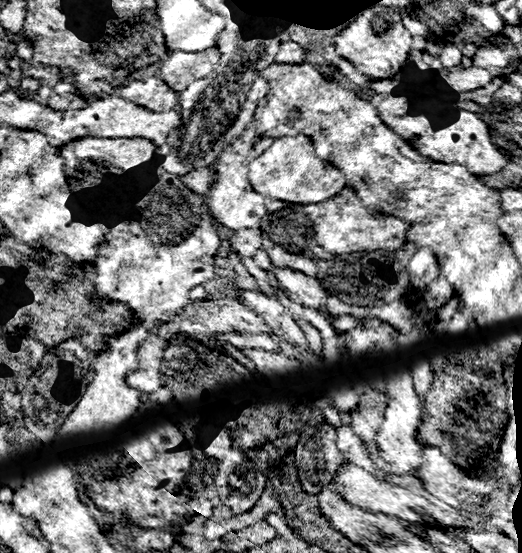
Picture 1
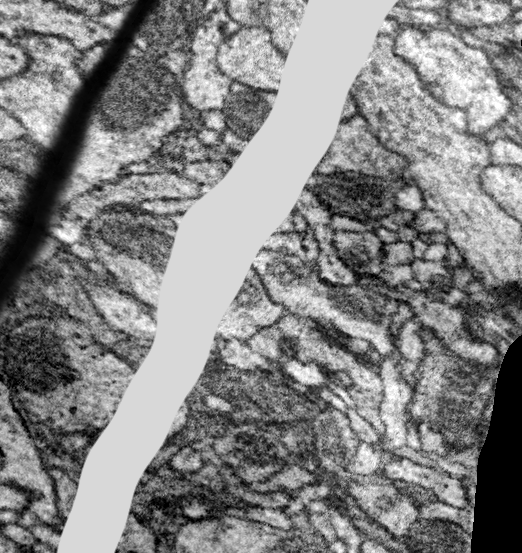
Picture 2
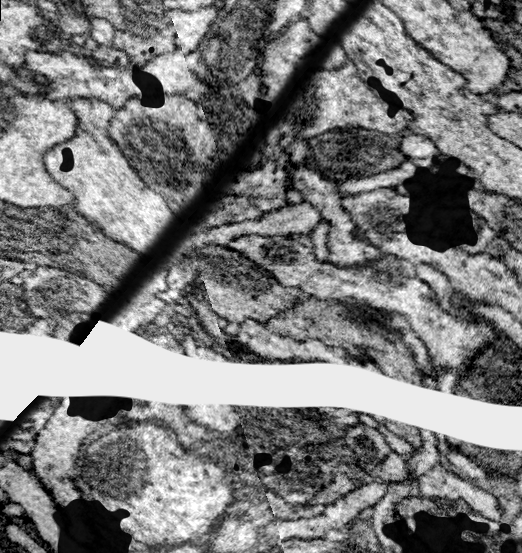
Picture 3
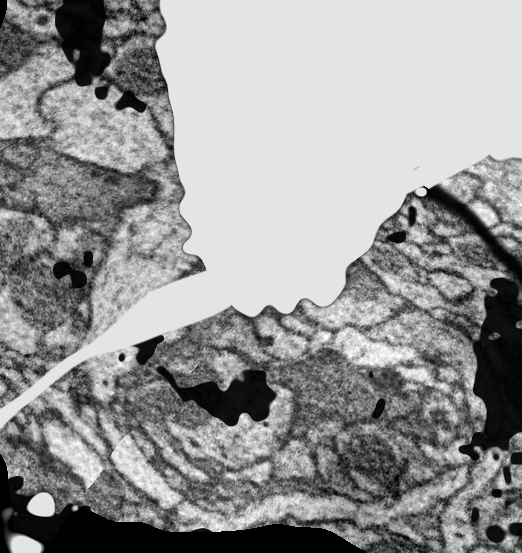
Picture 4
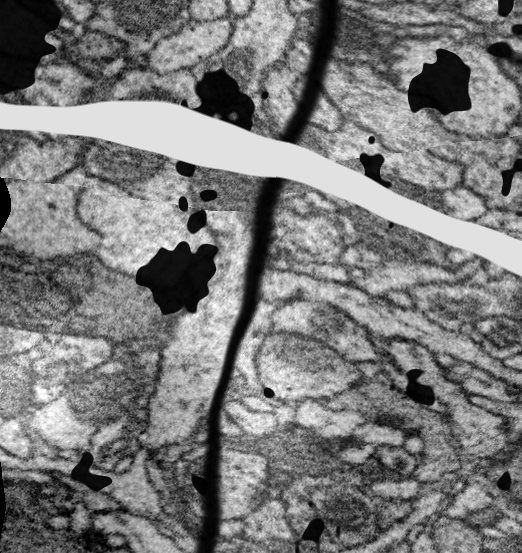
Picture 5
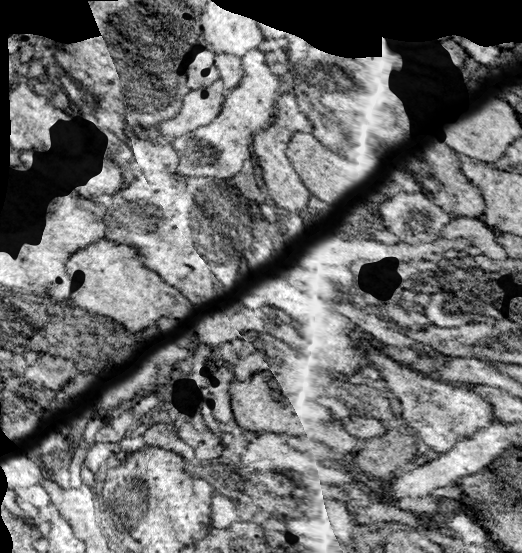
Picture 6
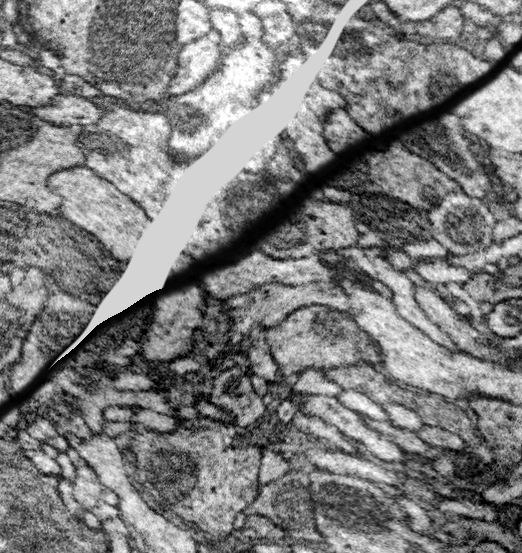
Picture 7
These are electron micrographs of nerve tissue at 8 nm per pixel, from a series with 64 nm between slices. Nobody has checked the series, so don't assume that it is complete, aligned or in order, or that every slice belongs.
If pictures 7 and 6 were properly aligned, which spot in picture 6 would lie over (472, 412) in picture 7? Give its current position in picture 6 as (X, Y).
(396, 399)

